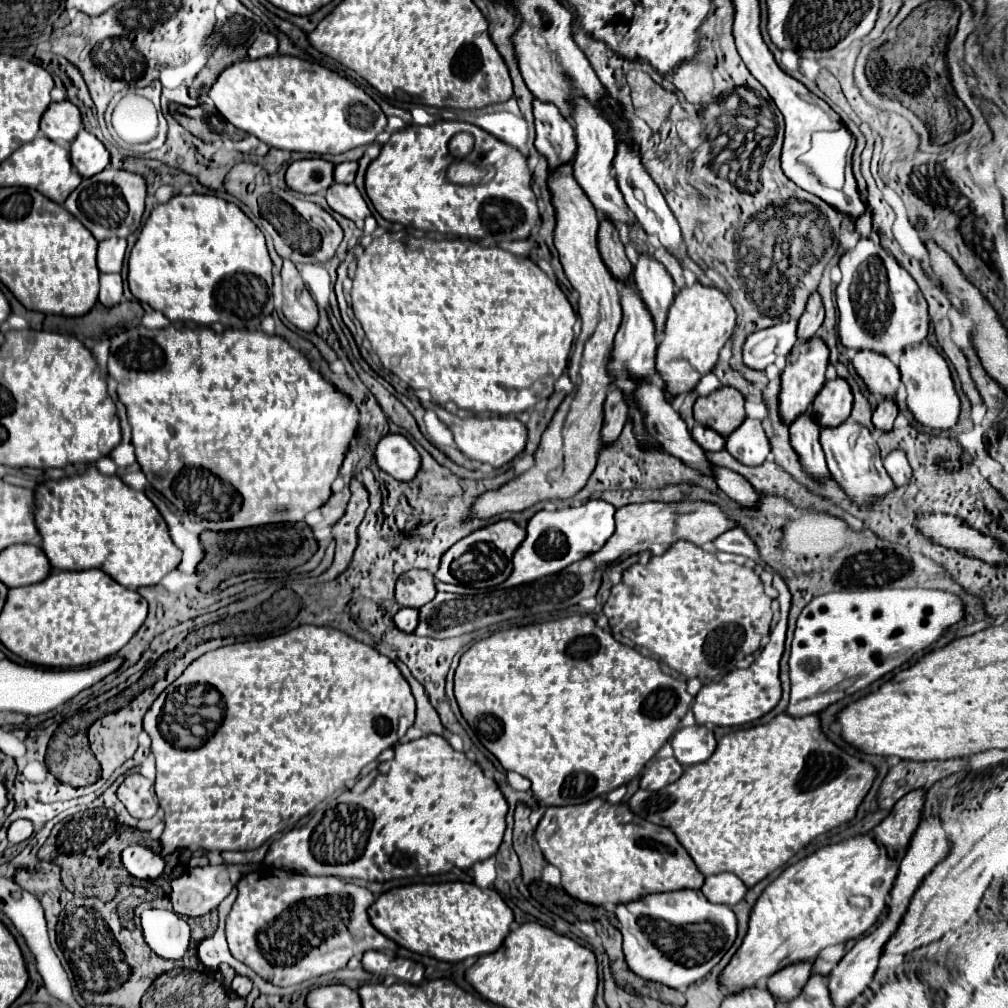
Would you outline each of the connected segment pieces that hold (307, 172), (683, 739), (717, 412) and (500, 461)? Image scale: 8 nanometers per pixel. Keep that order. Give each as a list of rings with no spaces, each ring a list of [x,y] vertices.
[[[300,159],[286,171],[286,185],[298,193],[322,193],[334,183],[334,165],[324,159]]]
[[[704,725],[682,727],[680,731],[676,731],[670,743],[674,747],[674,757],[684,767],[704,763],[716,749],[714,733]]]
[[[720,387],[694,403],[694,419],[728,437],[744,421],[744,397],[734,387]]]
[[[432,407],[438,419],[452,431],[454,441],[458,449],[468,457],[468,459],[478,459],[482,463],[488,463],[492,467],[502,467],[504,463],[512,461],[518,453],[524,451],[526,445],[526,427],[514,417],[488,417],[488,419],[478,419],[478,417],[458,417],[448,413],[442,407]]]

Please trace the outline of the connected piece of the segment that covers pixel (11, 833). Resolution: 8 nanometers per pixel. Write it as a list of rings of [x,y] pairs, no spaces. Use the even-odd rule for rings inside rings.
[[[16,819],[10,827],[8,827],[8,841],[10,843],[22,843],[32,835],[34,827],[28,819]]]

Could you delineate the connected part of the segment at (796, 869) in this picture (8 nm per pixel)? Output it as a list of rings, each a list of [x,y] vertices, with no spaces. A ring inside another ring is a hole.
[[[858,835],[842,843],[822,847],[806,859],[790,865],[776,881],[772,881],[764,889],[764,893],[756,901],[750,913],[750,929],[730,963],[720,973],[720,987],[724,987],[726,993],[740,993],[746,987],[758,985],[760,979],[774,975],[782,967],[802,961],[814,961],[822,949],[838,943],[848,943],[850,939],[864,935],[882,915],[896,875],[898,861],[890,859],[872,835]],[[852,895],[866,895],[872,899],[872,905],[868,909],[854,909],[850,905]]]

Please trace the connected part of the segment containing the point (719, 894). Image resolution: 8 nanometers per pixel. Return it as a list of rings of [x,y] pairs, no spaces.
[[[732,873],[706,877],[706,883],[702,885],[702,893],[708,897],[708,901],[726,905],[736,905],[746,895],[746,891],[748,887]]]

